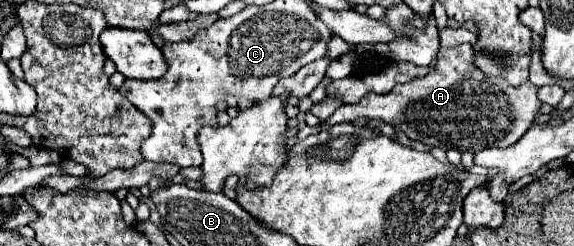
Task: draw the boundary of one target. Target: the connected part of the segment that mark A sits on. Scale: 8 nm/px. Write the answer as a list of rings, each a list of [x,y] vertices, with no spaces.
[[[469,43],[441,49],[437,55],[437,63],[429,69],[429,73],[421,79],[411,79],[407,83],[401,83],[393,87],[387,95],[369,93],[355,105],[341,105],[329,119],[321,121],[321,129],[329,129],[337,123],[355,123],[361,119],[381,119],[383,123],[389,123],[391,127],[403,131],[409,139],[417,139],[429,147],[441,147],[441,149],[457,149],[457,151],[469,151],[477,153],[485,147],[509,147],[525,135],[525,131],[531,127],[533,117],[539,113],[541,101],[537,99],[537,87],[527,81],[521,87],[511,87],[505,79],[499,77],[487,77],[473,65],[473,47]]]

